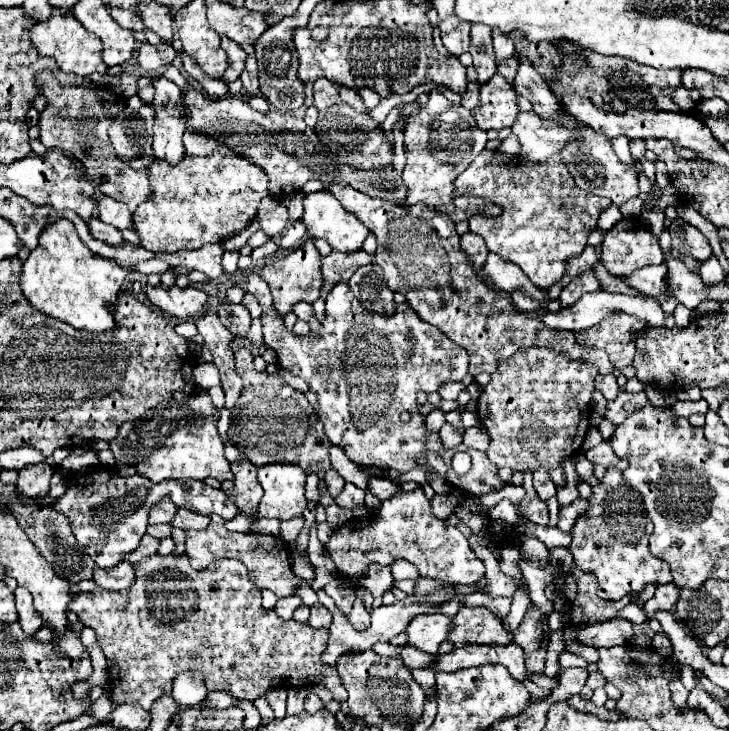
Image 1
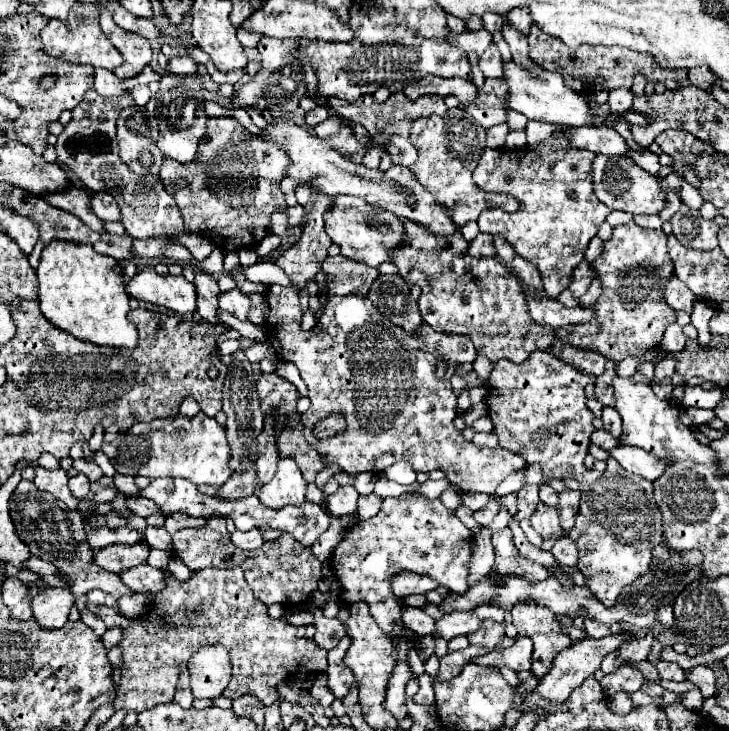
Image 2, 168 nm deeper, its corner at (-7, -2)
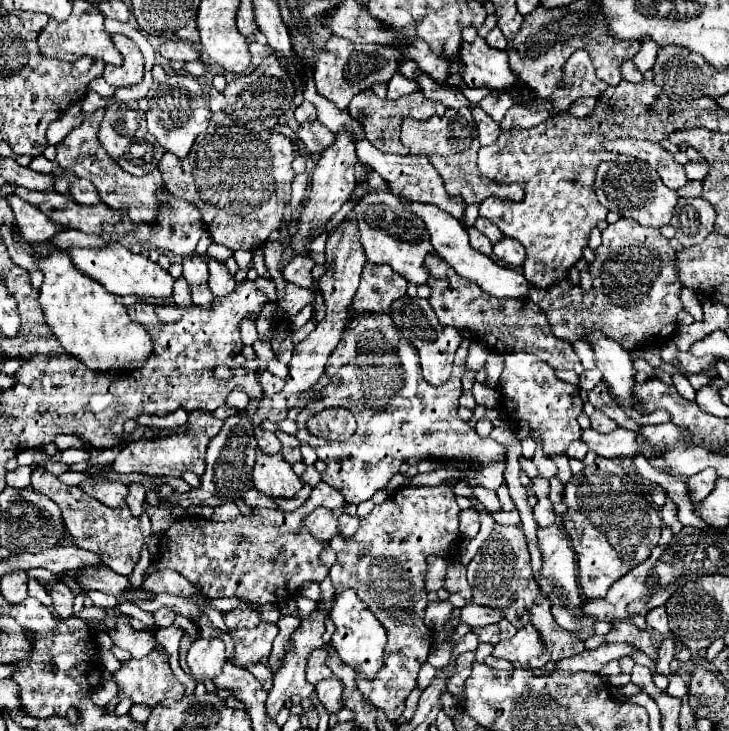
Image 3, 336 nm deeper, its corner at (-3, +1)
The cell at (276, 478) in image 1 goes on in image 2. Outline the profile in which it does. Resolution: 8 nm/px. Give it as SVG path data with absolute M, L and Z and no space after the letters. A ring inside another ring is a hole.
M280 458L276 476L264 484L264 490L260 490L258 498L264 506L272 510L280 510L288 504L300 506L304 502L306 494L306 480L302 478L302 472L298 470L296 462L292 458Z

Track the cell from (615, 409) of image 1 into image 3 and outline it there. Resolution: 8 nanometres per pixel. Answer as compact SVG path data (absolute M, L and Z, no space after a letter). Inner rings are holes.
M594 411L590 415L590 427L598 433L612 433L616 429L616 423L612 423L612 419L608 419L604 413Z

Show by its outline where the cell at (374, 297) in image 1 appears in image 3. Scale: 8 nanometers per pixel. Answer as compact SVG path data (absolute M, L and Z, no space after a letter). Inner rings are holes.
M410 297L400 299L400 303L396 303L396 307L394 307L392 321L396 323L396 327L400 327L400 333L418 349L424 379L428 383L432 383L432 385L444 383L448 379L448 375L450 375L454 353L462 343L460 333L454 327L442 325L426 299L412 299L412 301L410 301Z

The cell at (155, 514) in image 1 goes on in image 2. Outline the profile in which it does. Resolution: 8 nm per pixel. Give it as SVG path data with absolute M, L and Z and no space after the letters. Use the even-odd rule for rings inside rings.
M132 498L132 502L128 502L128 508L134 514L140 514L142 518L146 518L150 514L164 514L162 508L154 500L150 500L150 498Z

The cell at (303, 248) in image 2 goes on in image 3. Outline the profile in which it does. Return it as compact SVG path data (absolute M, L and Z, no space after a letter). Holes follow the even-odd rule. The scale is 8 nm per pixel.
M352 129L338 131L336 139L334 139L334 145L330 145L330 147L326 147L322 151L322 157L320 157L320 161L318 161L314 173L312 173L312 185L310 185L310 191L308 191L308 201L304 203L302 215L296 221L300 229L298 229L298 235L292 237L294 255L304 253L306 251L304 245L310 241L310 239L306 239L306 235L310 231L322 233L324 225L328 223L328 219L348 201L350 193L356 187L356 177L354 177L354 165L356 165L356 161L358 161L358 157L356 157L356 145L354 145L354 133L352 133Z

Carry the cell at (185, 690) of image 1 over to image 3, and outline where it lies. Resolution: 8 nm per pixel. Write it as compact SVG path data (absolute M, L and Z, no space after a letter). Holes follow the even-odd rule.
M200 637L188 651L188 667L196 681L212 681L216 675L222 673L224 657L224 643L222 639L204 639Z

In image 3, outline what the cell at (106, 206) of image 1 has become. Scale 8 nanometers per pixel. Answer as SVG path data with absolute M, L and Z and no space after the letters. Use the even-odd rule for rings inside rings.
M74 179L74 181L70 183L68 193L74 197L76 203L82 203L82 205L100 203L100 199L98 199L98 195L96 195L96 189L92 187L92 183L88 183L88 179Z

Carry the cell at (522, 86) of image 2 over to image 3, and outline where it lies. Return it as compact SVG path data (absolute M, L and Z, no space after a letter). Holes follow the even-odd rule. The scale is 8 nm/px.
M476 37L472 43L462 41L458 57L462 63L460 77L468 87L488 87L490 91L506 91L520 85L516 75L508 67L506 51L492 49L484 37Z

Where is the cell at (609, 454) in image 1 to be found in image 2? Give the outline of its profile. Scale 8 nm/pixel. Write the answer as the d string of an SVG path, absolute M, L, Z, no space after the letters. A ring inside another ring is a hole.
M622 444L616 446L614 450L610 450L609 453L620 462L622 468L626 468L628 472L640 474L650 482L656 480L664 472L664 466L668 466L668 462L652 458L648 452L644 452L640 448L630 448L630 446L622 446Z

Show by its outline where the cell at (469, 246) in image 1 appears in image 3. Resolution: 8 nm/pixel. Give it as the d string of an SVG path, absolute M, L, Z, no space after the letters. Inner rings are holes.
M468 227L466 233L468 233L468 237L470 237L472 249L476 249L476 251L480 251L480 253L484 253L484 255L492 255L492 243L490 243L488 237L484 237L484 235L482 235L480 231L476 231L474 227Z

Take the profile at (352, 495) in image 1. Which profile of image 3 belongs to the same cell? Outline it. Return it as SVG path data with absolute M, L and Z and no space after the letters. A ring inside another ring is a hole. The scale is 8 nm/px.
M318 483L306 503L298 507L292 513L274 511L274 509L252 509L252 515L238 515L234 521L216 523L212 519L184 515L172 523L172 527L162 535L160 539L160 559L152 561L150 567L144 571L144 577L154 573L156 569L174 569L182 573L186 579L192 579L192 583L200 583L202 591L208 597L242 597L250 603L272 603L280 605L294 597L298 593L298 587L306 581L324 581L328 577L328 567L322 565L320 553L324 549L324 543L310 535L310 531L304 527L304 517L312 513L316 507L324 506L327 509L335 510L345 506L343 495L334 487L328 487L328 483Z

